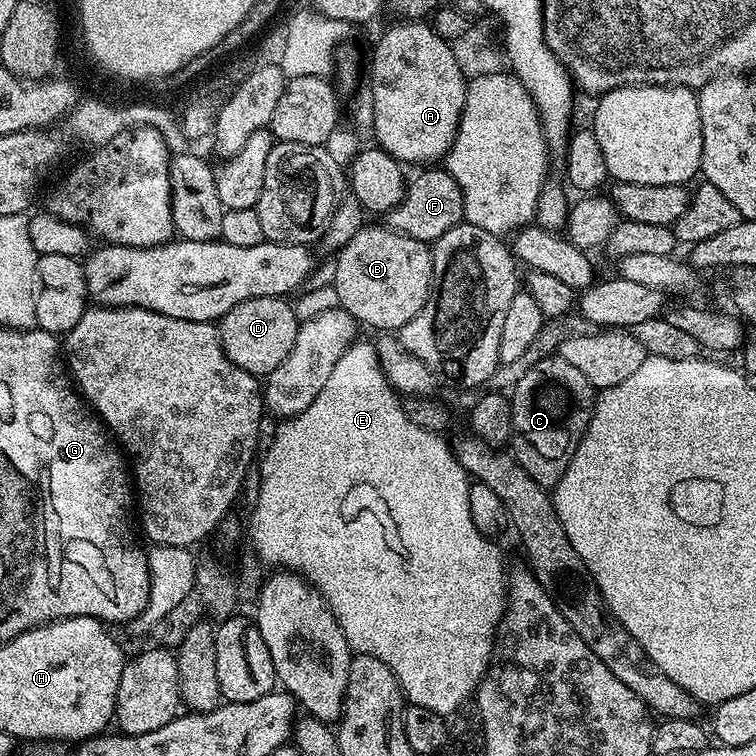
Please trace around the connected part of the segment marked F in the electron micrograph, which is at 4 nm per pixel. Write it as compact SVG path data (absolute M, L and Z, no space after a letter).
M428 166L417 172L420 173L413 180L411 177L407 181L402 202L387 212L386 224L395 232L404 232L410 238L434 242L442 238L446 230L464 220L462 190L443 166Z

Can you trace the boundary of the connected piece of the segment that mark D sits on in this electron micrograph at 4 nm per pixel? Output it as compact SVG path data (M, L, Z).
M259 296L238 302L234 310L221 316L218 321L220 341L226 358L230 358L234 366L257 378L266 378L278 370L282 362L286 362L290 350L294 350L300 325L295 307L283 296Z

